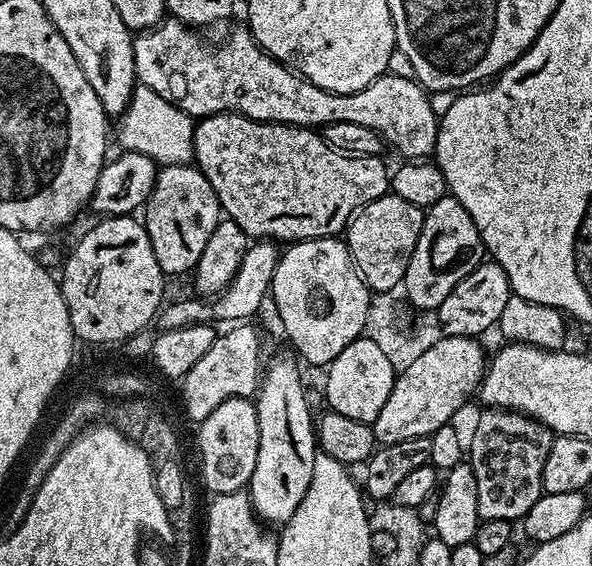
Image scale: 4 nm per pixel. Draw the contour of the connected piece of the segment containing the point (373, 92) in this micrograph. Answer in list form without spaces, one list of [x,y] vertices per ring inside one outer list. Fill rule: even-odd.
[[[174,17],[164,18],[158,25],[138,32],[134,36],[133,45],[136,80],[192,117],[234,113],[259,119],[262,123],[290,123],[293,127],[312,129],[322,129],[341,121],[353,121],[353,125],[365,125],[365,129],[373,129],[390,146],[392,143],[403,154],[404,160],[423,161],[434,152],[439,132],[436,104],[414,78],[406,79],[388,73],[377,77],[357,93],[329,93],[303,76],[296,75],[284,63],[278,63],[273,56],[265,53],[265,49],[261,49],[246,26],[240,25],[236,31],[229,32],[220,43],[210,43],[203,35],[206,34],[188,27],[186,23],[180,23]]]

